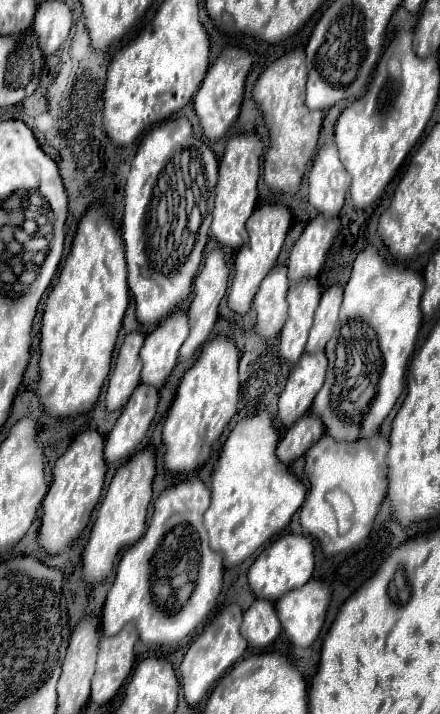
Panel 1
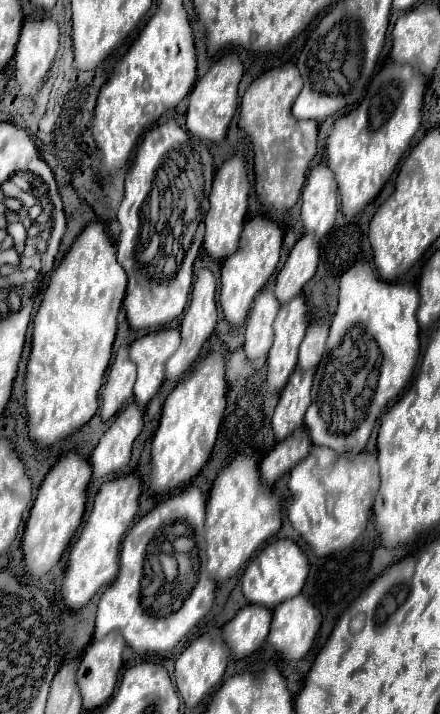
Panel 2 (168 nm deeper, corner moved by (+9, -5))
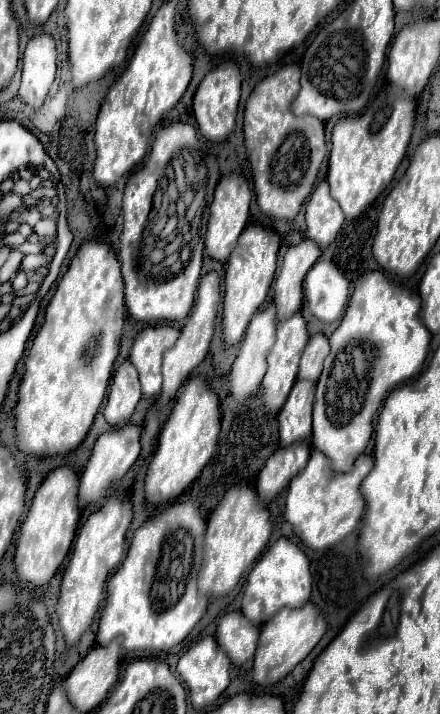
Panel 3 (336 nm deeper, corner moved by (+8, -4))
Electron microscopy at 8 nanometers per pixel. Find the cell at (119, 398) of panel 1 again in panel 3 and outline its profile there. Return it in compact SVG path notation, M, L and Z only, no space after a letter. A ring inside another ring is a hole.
M126 359L112 377L104 417L110 425L122 425L128 423L130 415L134 413L138 401L140 401L140 381L136 367Z

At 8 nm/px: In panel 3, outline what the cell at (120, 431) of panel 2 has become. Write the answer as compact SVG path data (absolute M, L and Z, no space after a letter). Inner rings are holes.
M128 423L120 429L114 429L114 431L108 431L108 433L102 433L92 449L92 455L84 467L84 473L80 477L80 493L78 493L78 499L80 499L80 505L86 507L94 501L102 501L106 499L108 495L108 489L112 483L116 483L118 479L122 479L126 475L126 471L134 465L134 461L138 459L140 455L140 433L142 433L142 427L140 425L134 425L134 423Z

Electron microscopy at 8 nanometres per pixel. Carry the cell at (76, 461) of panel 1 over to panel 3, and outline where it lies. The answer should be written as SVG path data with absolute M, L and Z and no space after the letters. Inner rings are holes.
M64 465L48 473L44 483L38 487L34 501L30 505L30 511L26 515L26 521L22 523L20 535L18 535L14 565L20 579L34 585L44 585L52 579L56 569L66 559L76 533L78 519L80 519L80 501L76 501L78 483L80 481L74 469Z

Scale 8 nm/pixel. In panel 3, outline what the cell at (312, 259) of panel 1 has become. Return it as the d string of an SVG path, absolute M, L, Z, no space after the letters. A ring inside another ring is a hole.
M302 241L296 247L290 247L284 255L280 275L274 283L274 303L276 303L276 319L282 321L296 313L302 305L302 281L308 269L318 261L320 247L312 245L312 241Z

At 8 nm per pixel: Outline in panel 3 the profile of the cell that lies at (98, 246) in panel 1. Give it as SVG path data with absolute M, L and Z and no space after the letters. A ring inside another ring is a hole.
M84 241L70 261L68 271L58 281L44 315L44 325L34 337L24 363L26 373L18 389L20 417L16 405L16 445L20 451L60 455L82 443L112 375L112 363L120 349L124 313L124 283L116 253L108 243ZM92 343L96 345L92 357L84 357Z

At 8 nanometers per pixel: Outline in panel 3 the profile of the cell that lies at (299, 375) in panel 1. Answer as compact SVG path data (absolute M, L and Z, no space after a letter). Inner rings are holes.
M296 381L284 407L278 413L278 423L280 423L280 445L286 447L294 441L306 441L312 437L312 409L314 409L314 389L316 383L312 381Z

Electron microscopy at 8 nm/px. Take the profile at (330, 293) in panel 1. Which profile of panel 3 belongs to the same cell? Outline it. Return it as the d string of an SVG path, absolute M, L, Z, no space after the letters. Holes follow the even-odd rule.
M316 333L310 337L304 353L302 353L302 361L300 361L300 371L298 371L298 379L308 379L308 381L318 381L320 371L322 371L322 363L326 359L326 355L330 353L330 345L328 345L328 337L324 333Z

